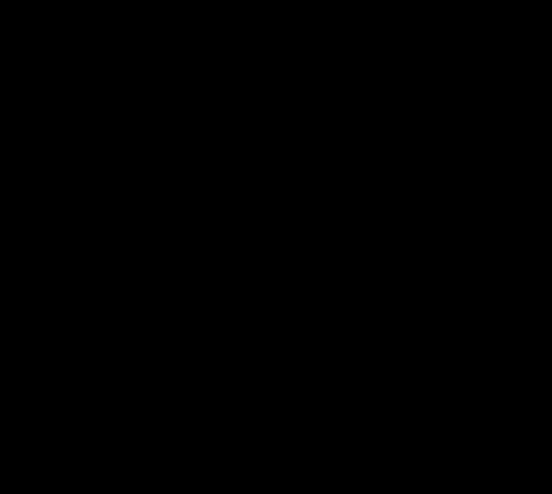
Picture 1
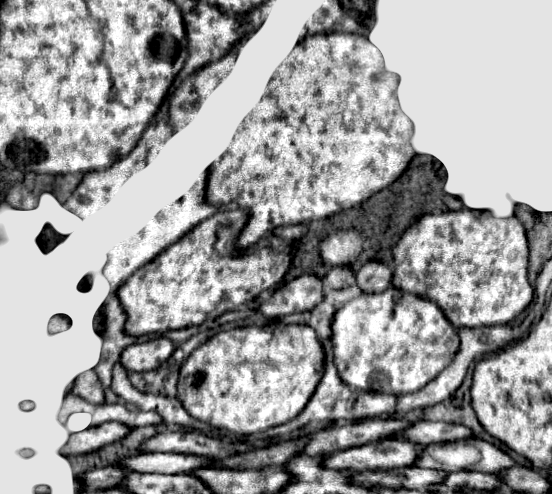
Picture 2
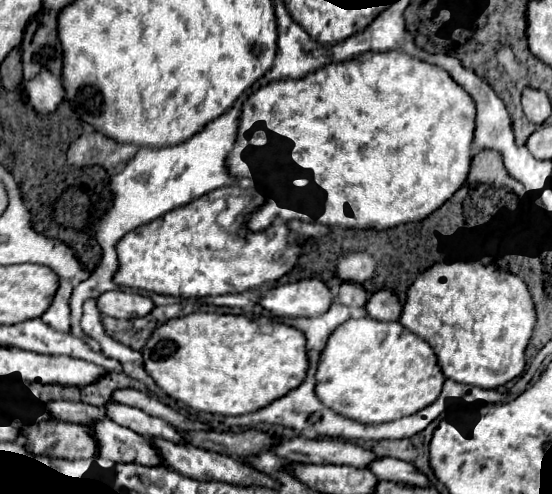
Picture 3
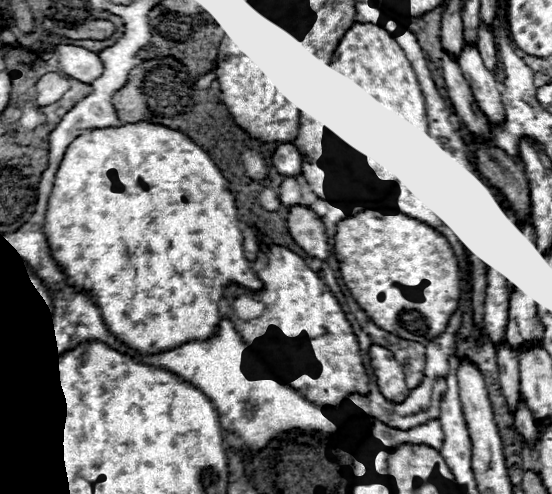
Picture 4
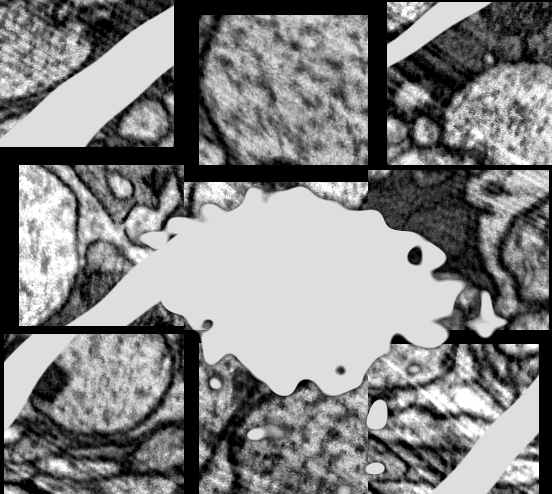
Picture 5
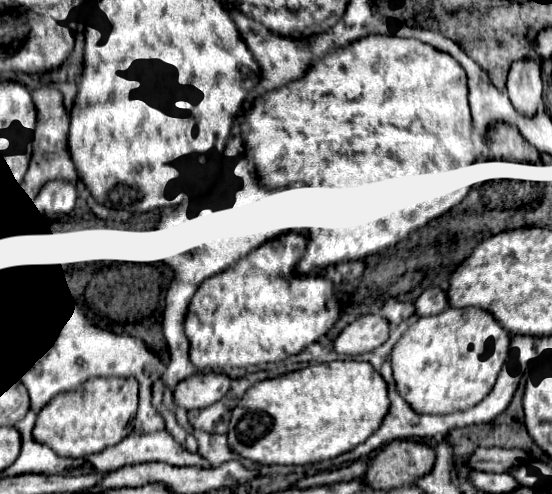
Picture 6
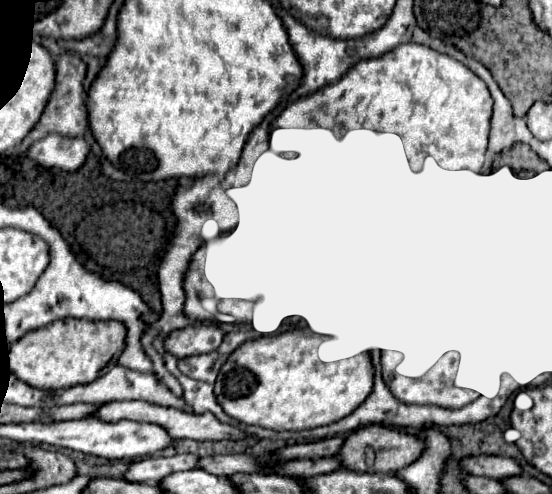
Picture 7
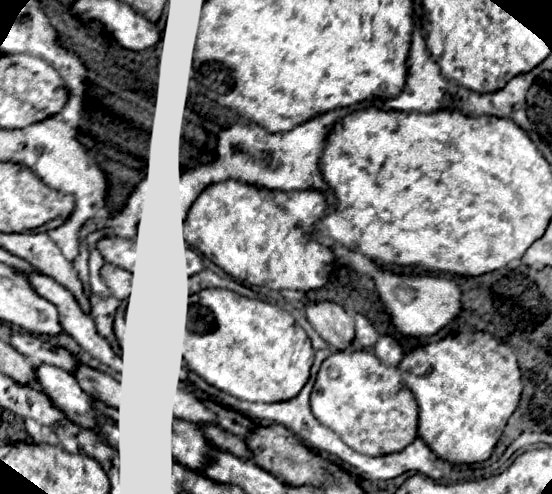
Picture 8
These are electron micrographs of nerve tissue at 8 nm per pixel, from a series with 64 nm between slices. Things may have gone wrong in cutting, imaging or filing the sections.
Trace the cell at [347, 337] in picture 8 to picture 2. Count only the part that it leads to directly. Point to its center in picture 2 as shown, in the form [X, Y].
[306, 293]

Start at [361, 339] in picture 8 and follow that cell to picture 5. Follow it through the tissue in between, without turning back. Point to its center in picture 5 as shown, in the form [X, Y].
[392, 129]

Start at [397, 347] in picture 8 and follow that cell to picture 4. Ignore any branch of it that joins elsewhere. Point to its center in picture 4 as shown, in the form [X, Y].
[287, 159]

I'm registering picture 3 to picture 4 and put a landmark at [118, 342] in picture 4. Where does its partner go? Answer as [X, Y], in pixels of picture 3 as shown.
[271, 83]

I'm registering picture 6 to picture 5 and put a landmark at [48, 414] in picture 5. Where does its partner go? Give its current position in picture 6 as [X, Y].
[244, 457]

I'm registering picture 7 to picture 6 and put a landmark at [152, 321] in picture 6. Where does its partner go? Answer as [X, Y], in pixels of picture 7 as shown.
[140, 274]

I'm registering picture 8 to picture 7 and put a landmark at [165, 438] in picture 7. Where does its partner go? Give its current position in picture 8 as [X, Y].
[48, 320]

